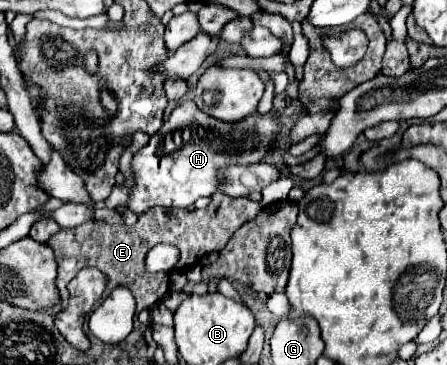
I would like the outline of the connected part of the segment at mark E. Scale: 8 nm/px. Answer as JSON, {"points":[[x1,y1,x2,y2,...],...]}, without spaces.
{"points":[[212,194,210,204,202,210,180,210,180,208,164,208,164,206,154,206,148,212,138,216,138,222,134,226,110,226,104,222,88,220,72,230,60,230,54,234,54,238,48,240,50,248,56,254,58,260,58,278,56,286,60,290,60,296,66,304,66,294,68,294,68,282,78,274,78,270,86,266,98,268,106,280,108,280,108,294,112,292,114,286,130,286,138,312,142,308,154,306,158,300,164,298,168,292,170,284,170,272,160,272,160,274,150,274,144,270,144,256,148,250,160,242,164,244,174,244,180,248,180,260,174,270,186,272,190,270,196,262,200,262,206,254,218,252,226,246,228,238,246,222,256,218,256,214,262,210,260,202,254,202,250,198,230,198,226,194]]}

